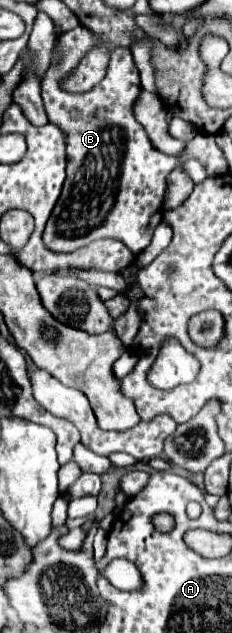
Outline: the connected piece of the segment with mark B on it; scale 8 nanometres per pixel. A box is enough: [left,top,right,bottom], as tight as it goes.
[42,26,184,254]

